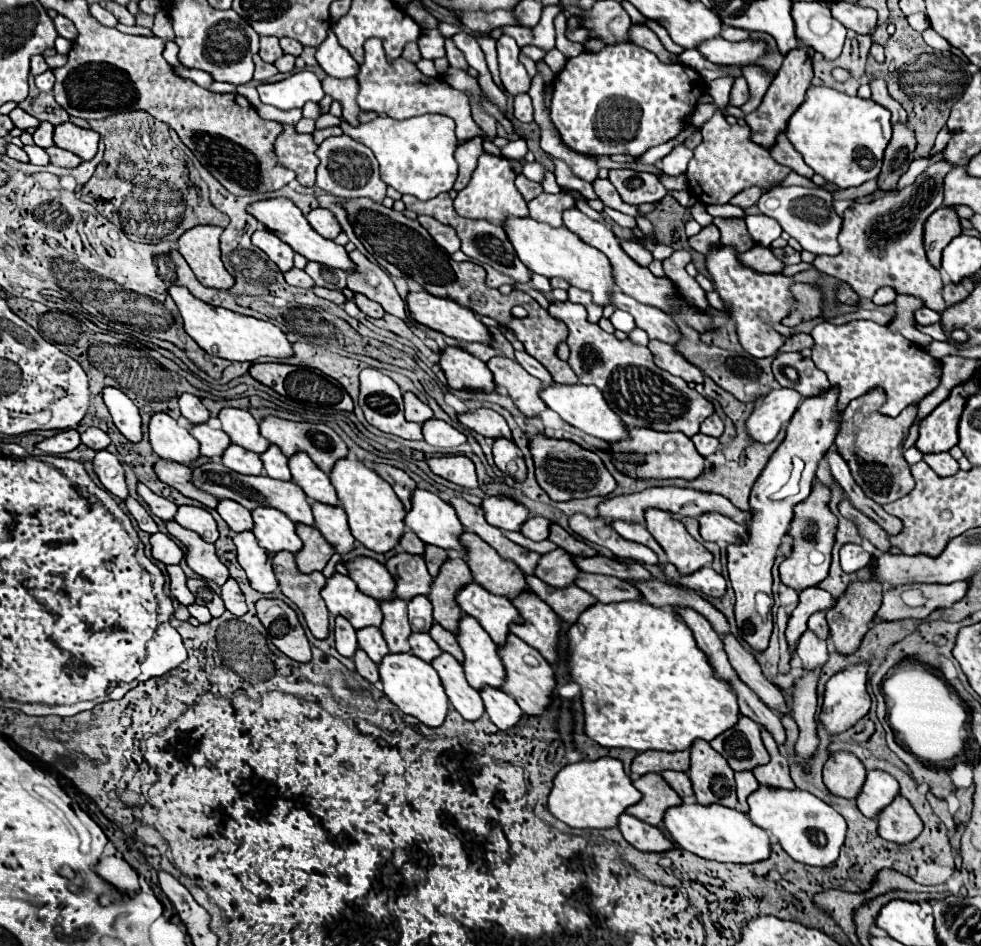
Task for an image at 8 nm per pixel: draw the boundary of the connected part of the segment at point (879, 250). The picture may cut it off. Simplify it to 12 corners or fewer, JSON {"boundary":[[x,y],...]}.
{"boundary":[[952,164],[896,196],[854,202],[838,256],[814,268],[872,298],[882,286],[942,312],[922,226]]}

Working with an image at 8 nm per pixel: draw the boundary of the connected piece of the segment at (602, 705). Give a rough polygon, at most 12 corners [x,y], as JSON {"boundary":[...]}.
{"boundary":[[618,602],[570,624],[584,732],[688,750],[738,720],[692,630]]}

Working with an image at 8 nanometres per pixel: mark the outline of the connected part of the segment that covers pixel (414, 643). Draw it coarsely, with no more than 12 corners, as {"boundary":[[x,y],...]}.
{"boundary":[[412,632],[412,652],[432,662],[442,652],[428,632]]}

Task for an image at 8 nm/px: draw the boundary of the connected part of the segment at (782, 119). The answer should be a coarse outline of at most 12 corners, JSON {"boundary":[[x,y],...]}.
{"boundary":[[802,42],[784,56],[762,104],[746,120],[752,140],[774,144],[804,102],[814,48]]}

